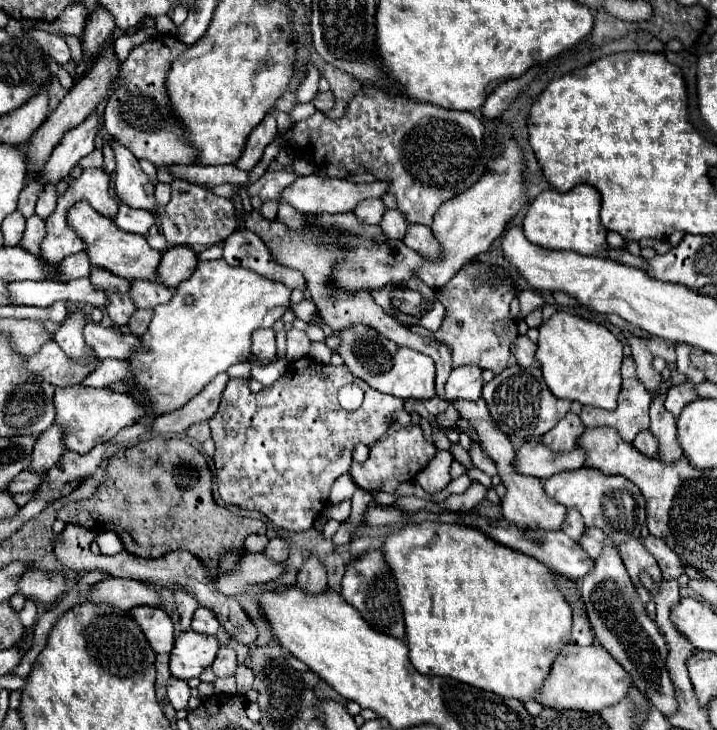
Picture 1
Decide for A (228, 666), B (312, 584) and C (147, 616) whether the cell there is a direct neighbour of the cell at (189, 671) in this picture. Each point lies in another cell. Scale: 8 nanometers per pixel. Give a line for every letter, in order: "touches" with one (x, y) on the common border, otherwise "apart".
A: touches (215, 656)
B: apart
C: touches (173, 642)

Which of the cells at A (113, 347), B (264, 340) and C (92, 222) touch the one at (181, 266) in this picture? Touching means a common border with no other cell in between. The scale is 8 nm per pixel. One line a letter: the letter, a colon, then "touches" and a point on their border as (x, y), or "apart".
A: apart
B: apart
C: touches (158, 266)

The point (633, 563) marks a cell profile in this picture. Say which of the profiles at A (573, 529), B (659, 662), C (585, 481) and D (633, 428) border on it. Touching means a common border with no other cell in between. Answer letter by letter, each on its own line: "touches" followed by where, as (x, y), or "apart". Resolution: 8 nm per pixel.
A: apart
B: touches (624, 566)
C: touches (628, 540)
D: apart

